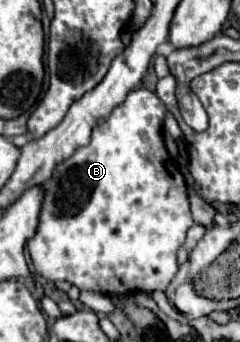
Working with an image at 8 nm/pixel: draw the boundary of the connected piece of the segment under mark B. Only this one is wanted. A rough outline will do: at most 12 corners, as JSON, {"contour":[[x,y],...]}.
{"contour":[[129,92],[43,182],[35,272],[165,290],[193,226],[165,104]]}

